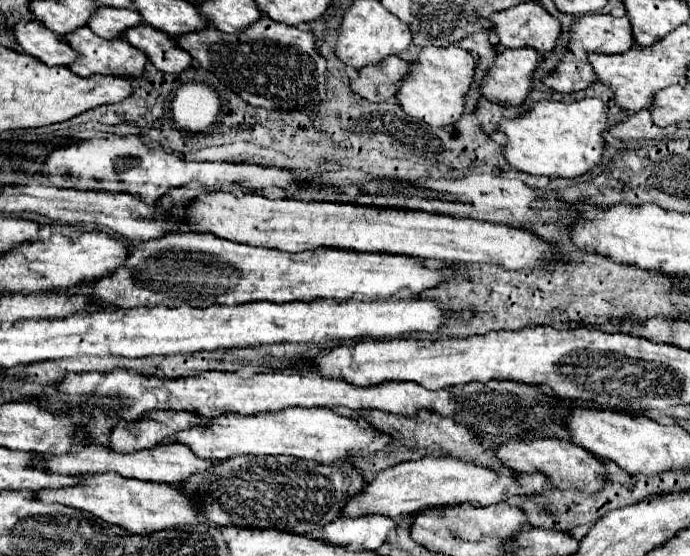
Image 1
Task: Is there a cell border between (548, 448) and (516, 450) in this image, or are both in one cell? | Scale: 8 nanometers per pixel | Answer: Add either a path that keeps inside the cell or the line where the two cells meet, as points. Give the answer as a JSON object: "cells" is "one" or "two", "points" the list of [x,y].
{"cells":"one","points":[[517,449]]}

